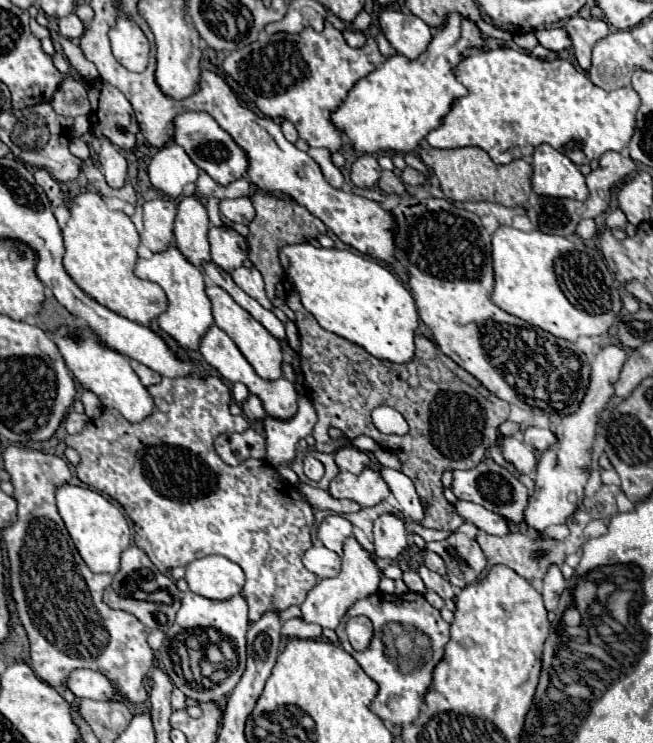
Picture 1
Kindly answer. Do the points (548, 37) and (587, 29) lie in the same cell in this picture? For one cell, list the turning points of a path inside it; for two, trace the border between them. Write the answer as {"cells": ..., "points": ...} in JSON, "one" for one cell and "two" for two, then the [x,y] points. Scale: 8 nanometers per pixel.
{"cells":"two","points":[[561,25],[568,31],[568,34],[570,35],[572,41],[571,49]]}

